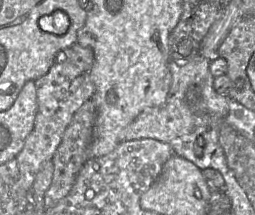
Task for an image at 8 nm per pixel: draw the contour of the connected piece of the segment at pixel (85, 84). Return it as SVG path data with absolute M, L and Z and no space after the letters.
M75 43L59 51L50 70L35 80L38 110L34 127L26 138L22 150L16 156L21 184L27 191L32 189L35 177L43 165L53 159L74 114L84 102L92 100L95 92L95 86L91 80L93 62L93 51Z

